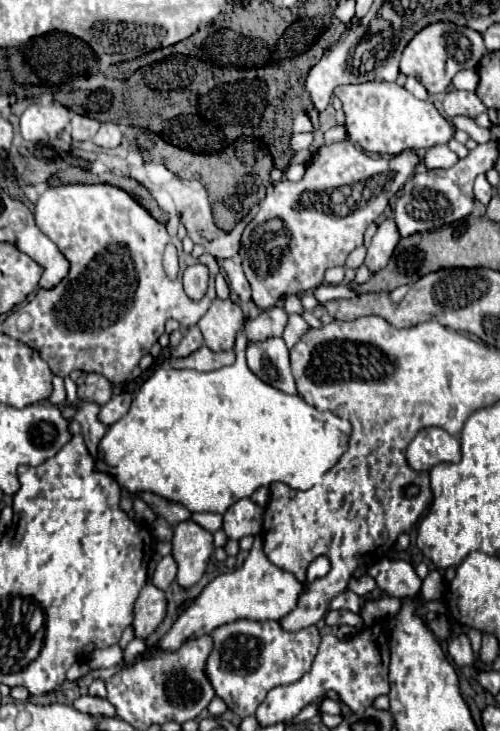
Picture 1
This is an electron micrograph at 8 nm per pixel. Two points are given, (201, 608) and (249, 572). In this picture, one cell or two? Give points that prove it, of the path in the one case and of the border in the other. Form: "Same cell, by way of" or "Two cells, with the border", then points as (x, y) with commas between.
Same cell, by way of (234, 600)

